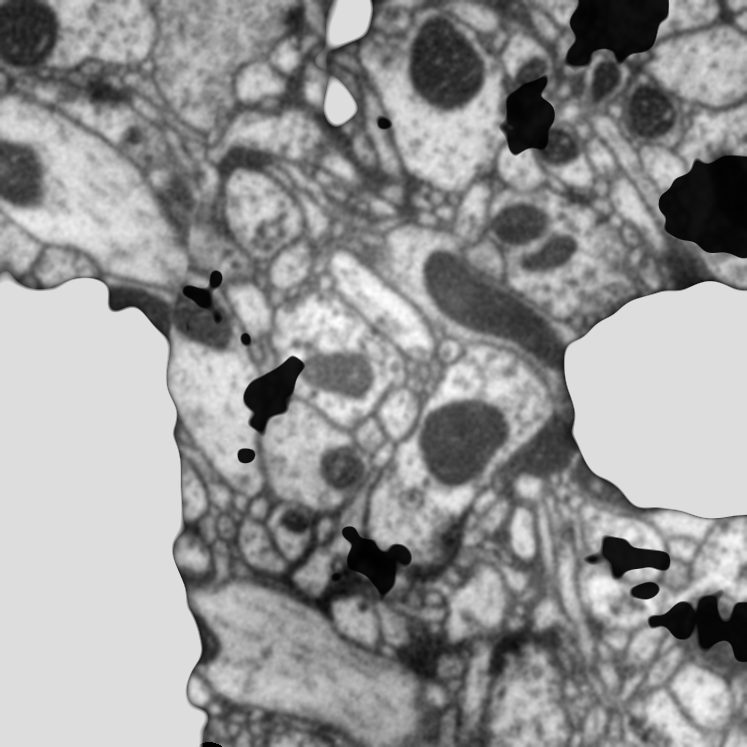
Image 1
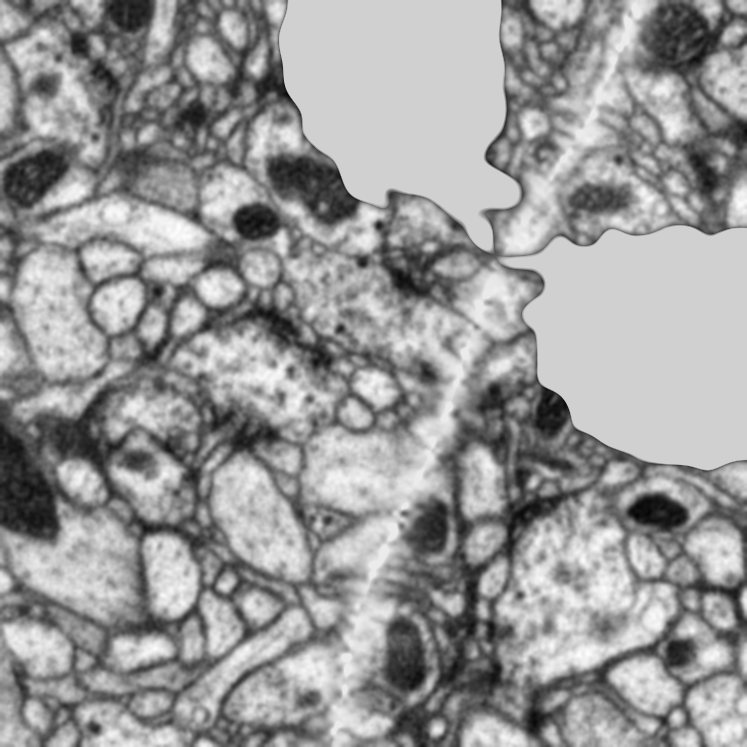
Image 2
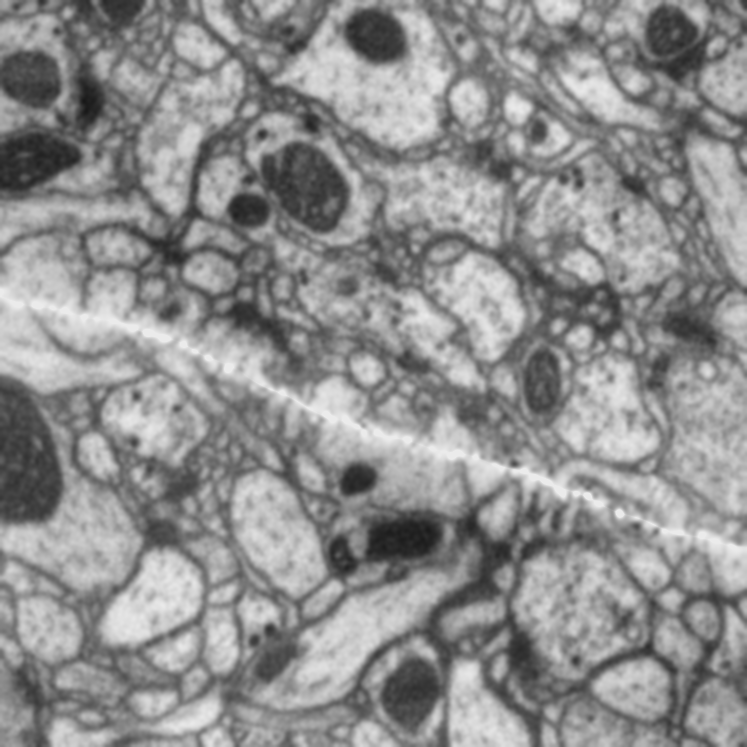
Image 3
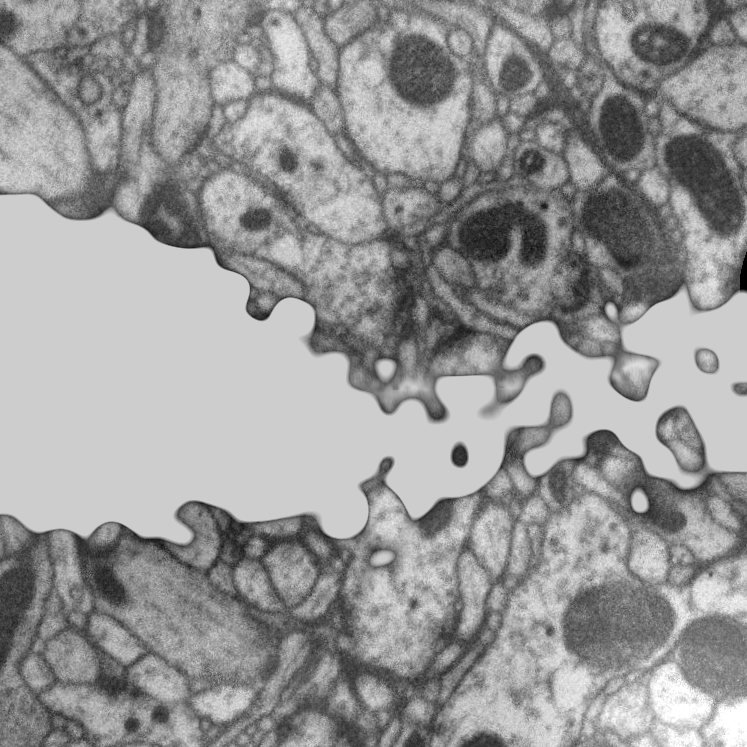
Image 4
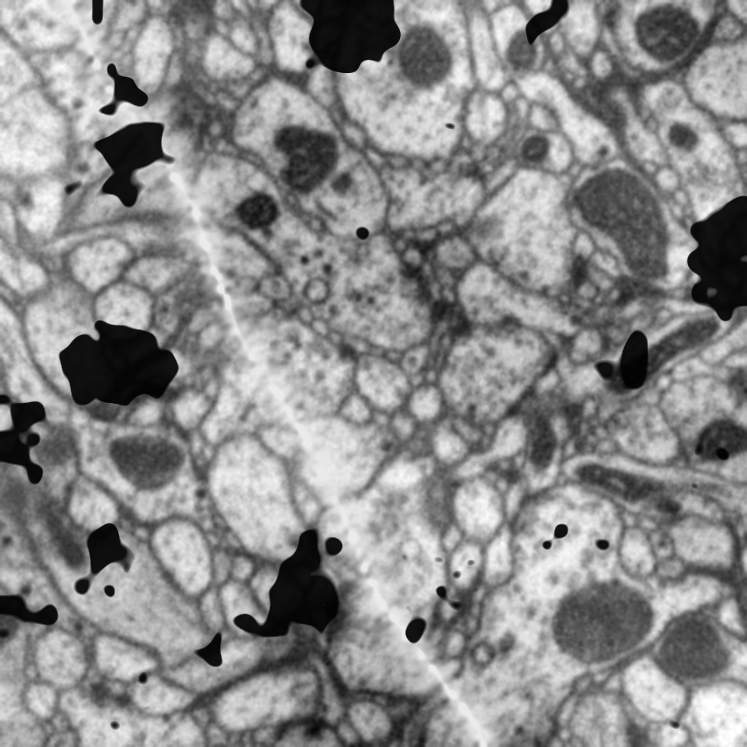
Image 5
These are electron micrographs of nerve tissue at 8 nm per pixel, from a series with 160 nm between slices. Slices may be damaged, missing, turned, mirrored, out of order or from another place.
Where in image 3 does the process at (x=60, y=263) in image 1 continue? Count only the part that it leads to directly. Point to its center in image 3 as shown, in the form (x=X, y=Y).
(x=116, y=246)

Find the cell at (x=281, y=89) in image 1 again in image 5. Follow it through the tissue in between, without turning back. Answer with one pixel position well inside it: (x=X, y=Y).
(x=222, y=63)

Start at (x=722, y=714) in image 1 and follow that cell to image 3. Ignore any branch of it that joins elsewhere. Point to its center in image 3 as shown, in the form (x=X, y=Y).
(x=641, y=688)

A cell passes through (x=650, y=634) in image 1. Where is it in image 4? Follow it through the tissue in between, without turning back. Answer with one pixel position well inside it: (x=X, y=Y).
(x=628, y=712)

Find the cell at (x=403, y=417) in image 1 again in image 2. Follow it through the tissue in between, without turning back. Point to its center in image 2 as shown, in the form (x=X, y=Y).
(x=378, y=390)

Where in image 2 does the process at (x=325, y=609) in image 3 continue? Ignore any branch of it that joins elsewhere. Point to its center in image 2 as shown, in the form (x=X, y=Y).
(x=198, y=707)

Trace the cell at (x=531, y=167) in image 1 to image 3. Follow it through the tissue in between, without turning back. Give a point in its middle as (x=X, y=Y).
(x=468, y=100)

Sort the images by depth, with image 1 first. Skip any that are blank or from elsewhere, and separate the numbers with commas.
1, 4, 5, 2, 3

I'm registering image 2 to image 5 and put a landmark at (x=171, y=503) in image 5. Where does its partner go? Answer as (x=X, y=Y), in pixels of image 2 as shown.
(x=164, y=503)

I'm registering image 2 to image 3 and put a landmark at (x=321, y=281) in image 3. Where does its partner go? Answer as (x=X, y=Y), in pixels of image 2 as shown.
(x=327, y=291)

